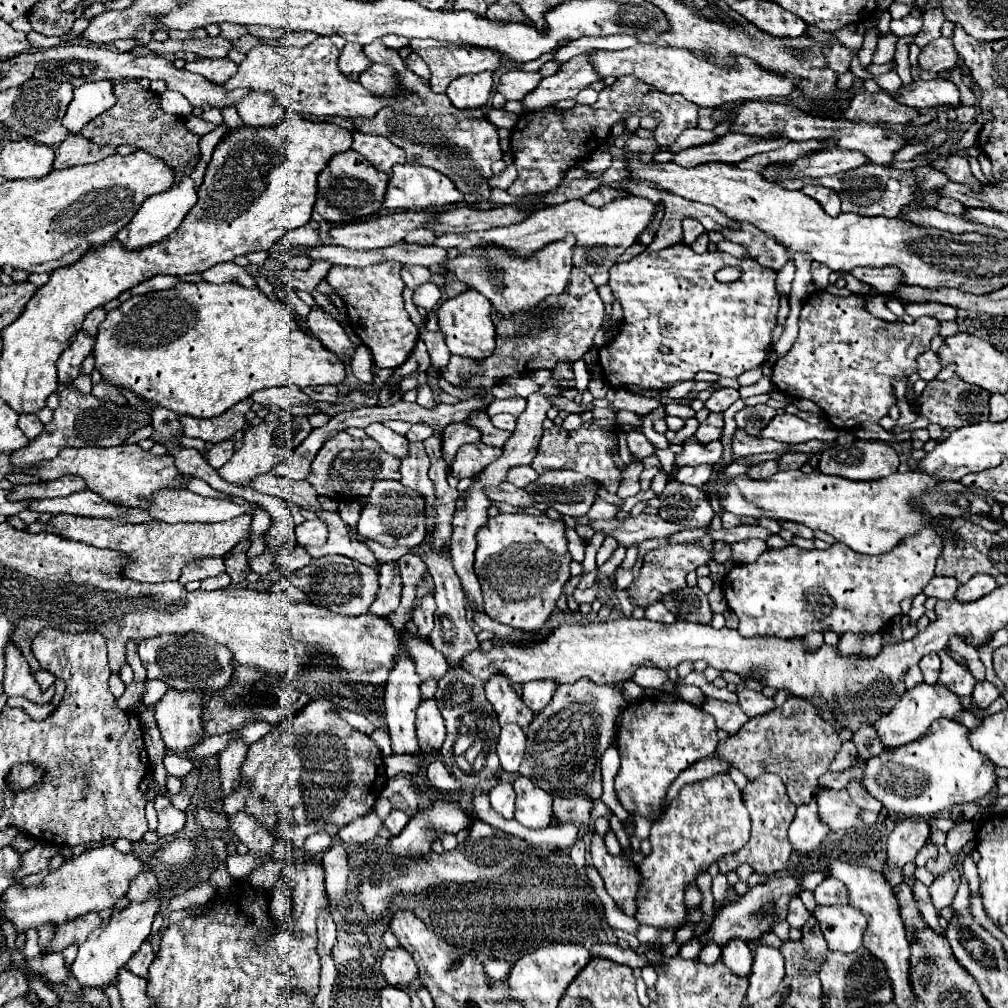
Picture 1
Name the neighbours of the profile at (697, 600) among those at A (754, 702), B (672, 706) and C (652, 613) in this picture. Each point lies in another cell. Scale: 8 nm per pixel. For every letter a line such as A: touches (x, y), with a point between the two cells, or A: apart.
A: apart
B: apart
C: touches (670, 611)

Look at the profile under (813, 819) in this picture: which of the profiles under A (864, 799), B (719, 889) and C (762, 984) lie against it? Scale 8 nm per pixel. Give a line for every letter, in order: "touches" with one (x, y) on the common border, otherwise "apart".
A: apart
B: apart
C: apart

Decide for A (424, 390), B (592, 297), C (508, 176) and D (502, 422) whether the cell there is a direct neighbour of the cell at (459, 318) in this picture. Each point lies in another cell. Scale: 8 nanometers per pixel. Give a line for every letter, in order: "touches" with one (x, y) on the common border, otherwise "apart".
A: apart
B: touches (492, 352)
C: apart
D: apart

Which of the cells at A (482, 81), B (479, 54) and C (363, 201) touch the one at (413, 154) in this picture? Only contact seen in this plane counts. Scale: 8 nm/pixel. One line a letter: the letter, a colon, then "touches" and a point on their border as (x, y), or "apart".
A: touches (461, 109)
B: touches (434, 91)
C: apart

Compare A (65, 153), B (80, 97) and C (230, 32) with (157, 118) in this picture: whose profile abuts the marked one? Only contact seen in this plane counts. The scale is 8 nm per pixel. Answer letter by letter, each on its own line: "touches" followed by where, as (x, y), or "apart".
A: touches (94, 142)
B: touches (103, 111)
C: apart

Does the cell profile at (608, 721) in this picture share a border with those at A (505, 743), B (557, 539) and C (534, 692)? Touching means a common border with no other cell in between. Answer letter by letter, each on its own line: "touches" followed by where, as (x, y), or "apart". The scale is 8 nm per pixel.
A: touches (524, 750)
B: apart
C: touches (547, 703)

